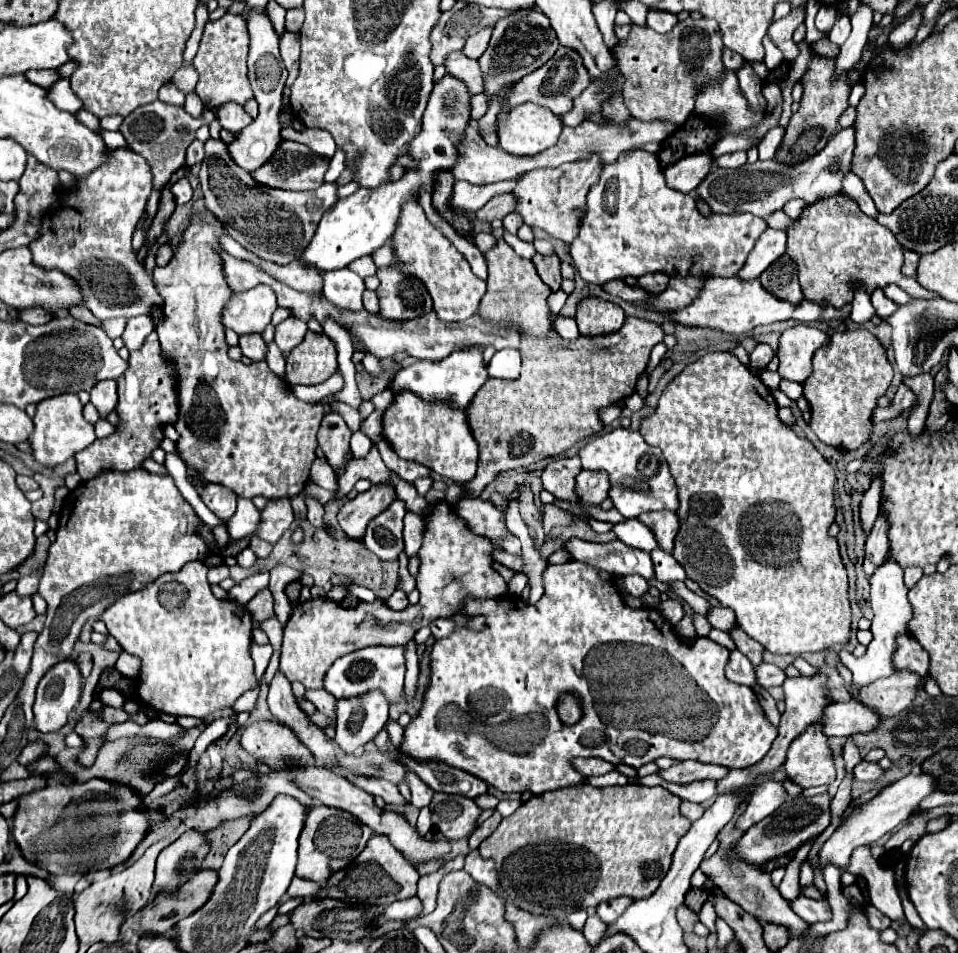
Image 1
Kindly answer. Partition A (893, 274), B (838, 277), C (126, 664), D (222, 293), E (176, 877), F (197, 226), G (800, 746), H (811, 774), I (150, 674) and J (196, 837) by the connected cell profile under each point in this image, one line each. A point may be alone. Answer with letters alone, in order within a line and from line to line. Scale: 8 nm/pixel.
A B
C
D F
E J
G H
I

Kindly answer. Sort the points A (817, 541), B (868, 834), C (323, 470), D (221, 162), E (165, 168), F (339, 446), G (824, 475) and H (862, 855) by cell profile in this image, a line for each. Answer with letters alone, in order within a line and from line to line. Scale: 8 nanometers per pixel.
A G
B
C
D
E
F
H

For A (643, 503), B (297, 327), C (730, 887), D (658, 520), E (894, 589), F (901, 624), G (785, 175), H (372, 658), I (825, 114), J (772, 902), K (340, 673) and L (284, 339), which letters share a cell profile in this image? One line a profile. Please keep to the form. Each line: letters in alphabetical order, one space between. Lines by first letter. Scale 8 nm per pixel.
A
B L
C J
D
E F
G
H K
I

